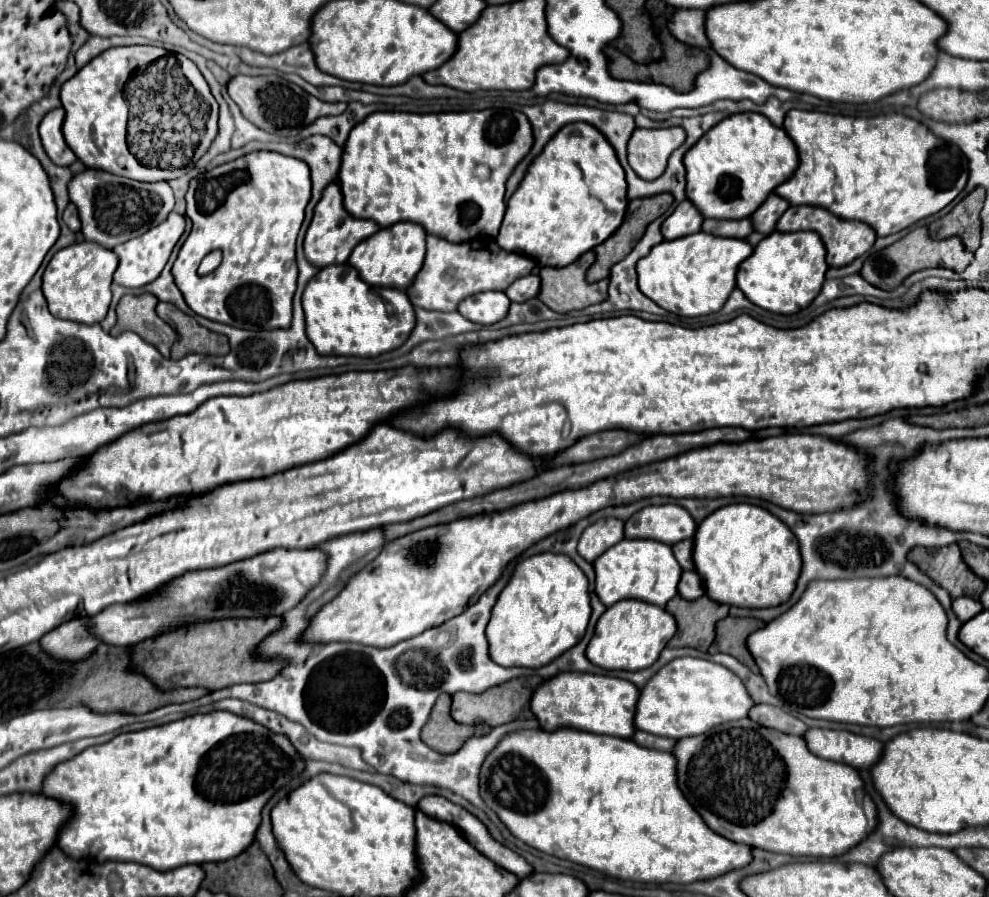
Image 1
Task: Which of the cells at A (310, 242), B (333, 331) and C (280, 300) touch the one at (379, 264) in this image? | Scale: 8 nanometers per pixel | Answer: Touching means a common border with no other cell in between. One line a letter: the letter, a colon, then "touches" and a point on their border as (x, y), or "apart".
A: touches (360, 242)
B: touches (372, 284)
C: apart

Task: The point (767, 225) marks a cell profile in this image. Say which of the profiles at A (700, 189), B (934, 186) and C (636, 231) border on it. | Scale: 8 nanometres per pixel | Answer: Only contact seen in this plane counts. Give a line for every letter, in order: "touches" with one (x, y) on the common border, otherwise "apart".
A: touches (761, 204)
B: touches (782, 197)
C: apart

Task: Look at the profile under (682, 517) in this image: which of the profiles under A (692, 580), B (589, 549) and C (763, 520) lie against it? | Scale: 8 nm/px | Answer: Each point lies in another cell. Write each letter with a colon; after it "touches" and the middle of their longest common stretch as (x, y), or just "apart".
A: apart
B: touches (623, 530)
C: touches (694, 532)

